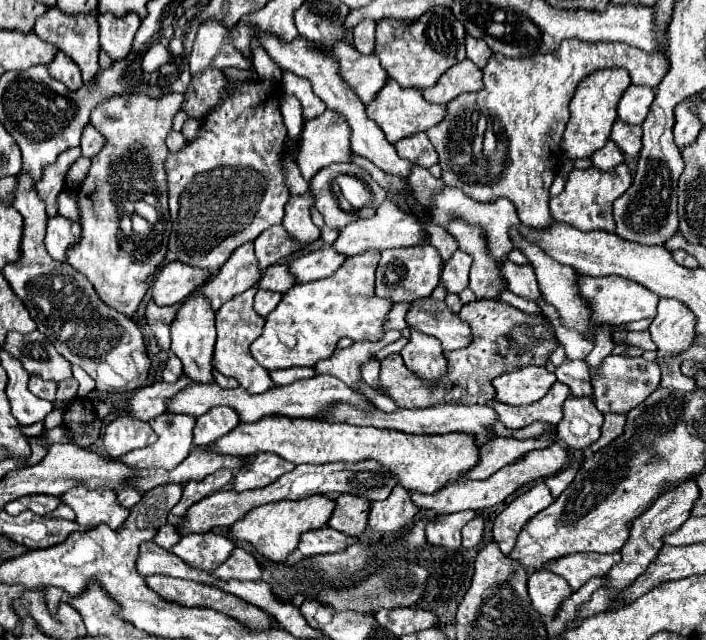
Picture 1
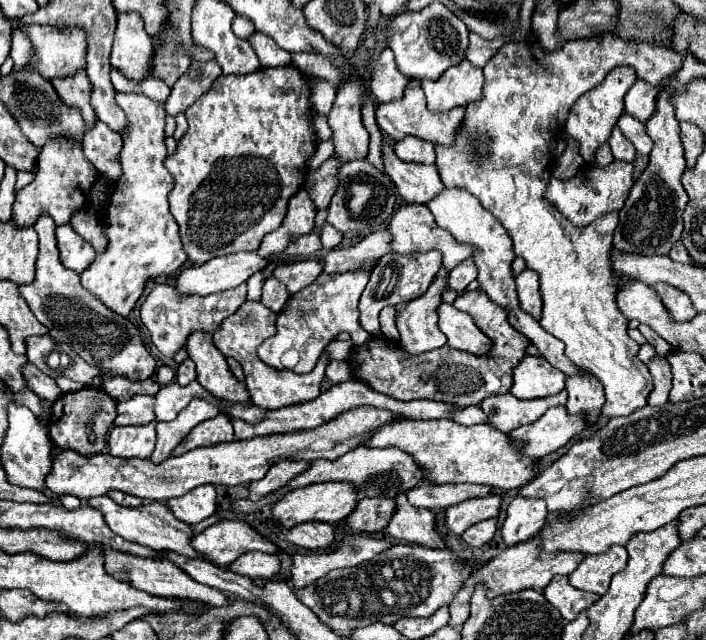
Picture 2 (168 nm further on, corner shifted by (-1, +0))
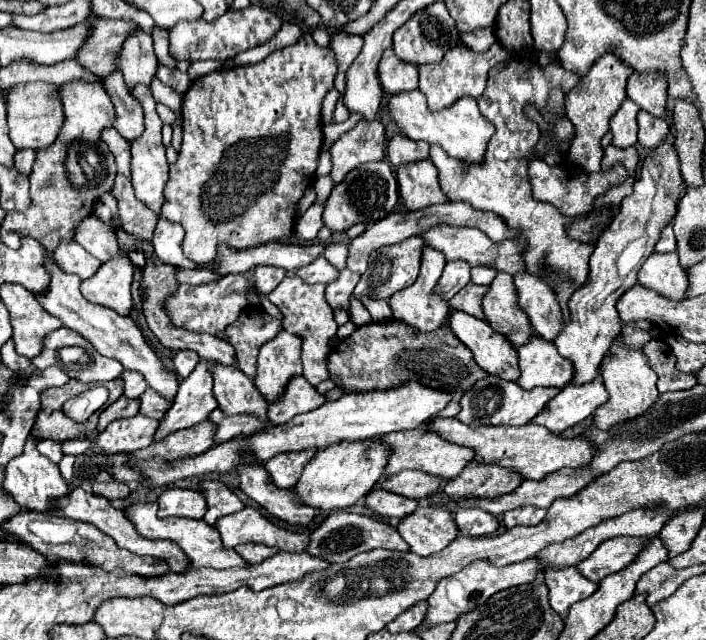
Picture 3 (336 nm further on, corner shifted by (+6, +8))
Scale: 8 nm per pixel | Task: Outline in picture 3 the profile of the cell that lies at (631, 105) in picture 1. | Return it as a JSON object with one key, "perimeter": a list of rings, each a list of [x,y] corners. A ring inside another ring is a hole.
{"perimeter":[[[634,72],[626,84],[626,96],[652,116],[666,118],[666,80],[662,76],[640,76]]]}

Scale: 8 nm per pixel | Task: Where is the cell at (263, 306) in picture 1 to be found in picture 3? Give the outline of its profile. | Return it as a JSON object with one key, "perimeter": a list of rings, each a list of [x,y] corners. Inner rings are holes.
{"perimeter":[[[260,266],[254,270],[254,286],[260,294],[270,294],[282,280],[286,278],[284,268],[268,268],[268,266]]]}

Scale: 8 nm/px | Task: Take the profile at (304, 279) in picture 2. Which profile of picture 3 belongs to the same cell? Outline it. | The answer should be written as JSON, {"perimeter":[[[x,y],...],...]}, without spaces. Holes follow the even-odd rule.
{"perimeter":[[[322,256],[320,258],[316,258],[314,262],[310,262],[308,266],[302,266],[302,268],[298,268],[294,274],[296,276],[300,276],[306,284],[326,284],[326,282],[332,282],[334,278],[336,278],[336,268],[328,262],[328,260],[324,260]]]}

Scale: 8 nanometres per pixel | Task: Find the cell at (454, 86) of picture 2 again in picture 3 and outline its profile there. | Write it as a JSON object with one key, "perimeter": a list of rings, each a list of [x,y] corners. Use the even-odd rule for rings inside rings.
{"perimeter":[[[498,42],[492,44],[492,48],[482,52],[482,54],[476,54],[466,46],[456,46],[456,48],[452,48],[444,54],[442,62],[418,68],[420,70],[420,86],[418,88],[428,98],[428,108],[430,110],[442,110],[442,108],[454,104],[462,96],[478,98],[486,88],[488,70],[494,64],[498,64],[502,60],[508,60],[508,58],[510,58],[510,52],[506,52]]]}

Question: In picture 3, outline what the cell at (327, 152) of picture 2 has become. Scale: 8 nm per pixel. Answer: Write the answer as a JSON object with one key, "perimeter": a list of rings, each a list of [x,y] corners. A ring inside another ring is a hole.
{"perimeter":[[[352,114],[344,123],[323,125],[322,149],[328,150],[330,146],[345,132],[351,130],[362,119],[360,114]]]}

